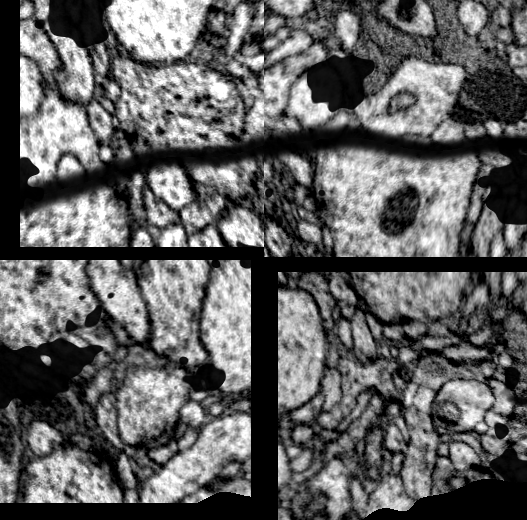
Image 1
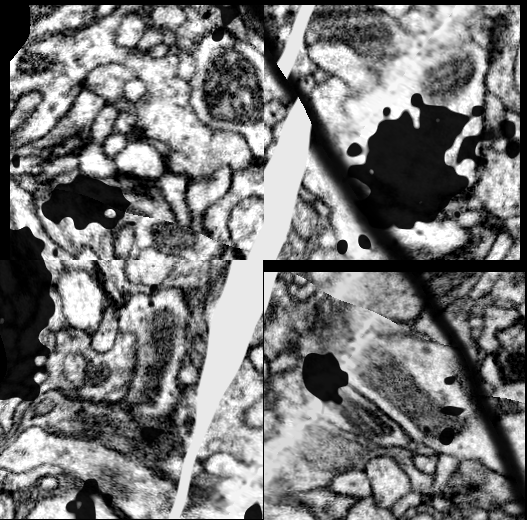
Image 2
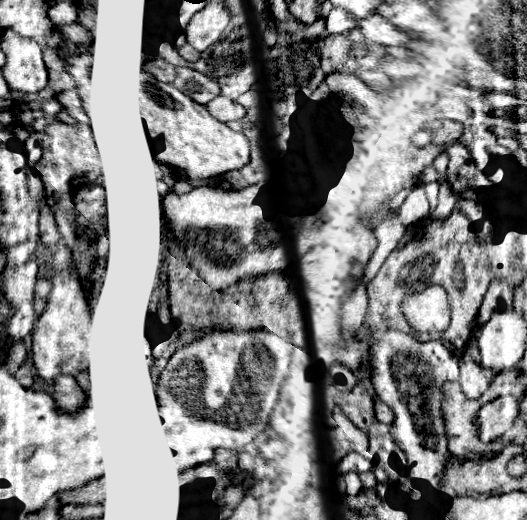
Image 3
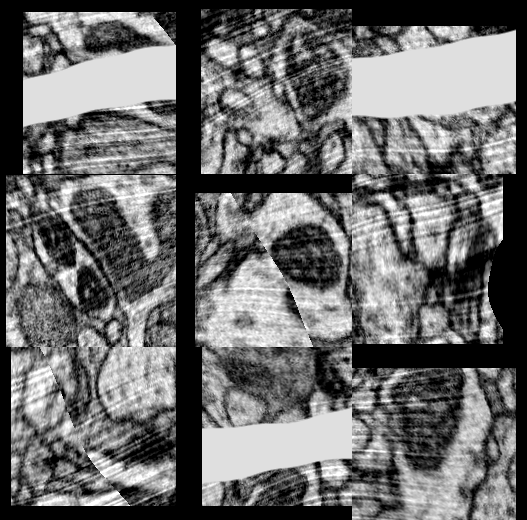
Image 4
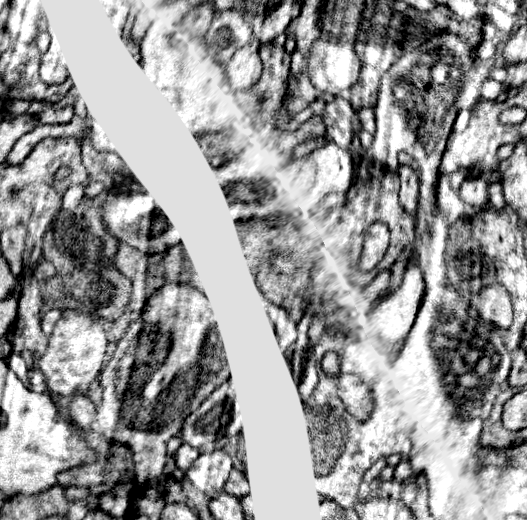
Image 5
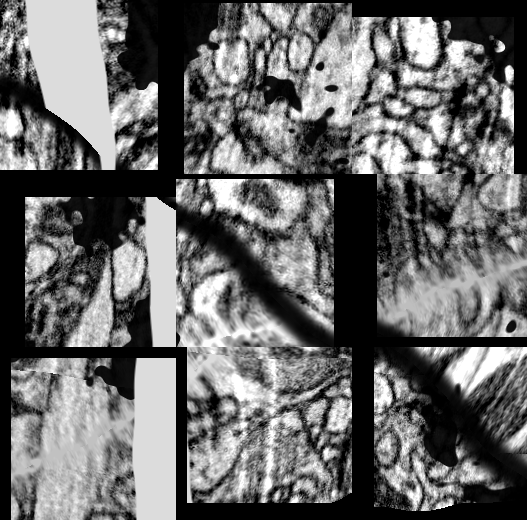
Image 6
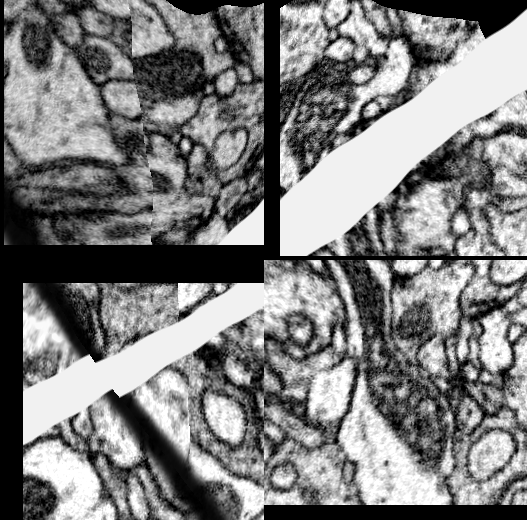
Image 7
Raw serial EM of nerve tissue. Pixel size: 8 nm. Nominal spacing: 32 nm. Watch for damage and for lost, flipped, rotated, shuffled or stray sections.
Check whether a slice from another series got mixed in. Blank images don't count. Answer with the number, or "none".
1

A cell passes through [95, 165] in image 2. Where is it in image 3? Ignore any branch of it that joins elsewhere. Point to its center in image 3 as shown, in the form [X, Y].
[444, 205]

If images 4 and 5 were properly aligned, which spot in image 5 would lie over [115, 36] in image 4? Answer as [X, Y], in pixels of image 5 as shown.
[234, 194]

